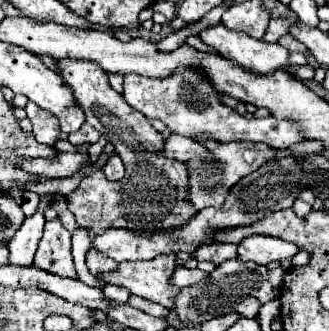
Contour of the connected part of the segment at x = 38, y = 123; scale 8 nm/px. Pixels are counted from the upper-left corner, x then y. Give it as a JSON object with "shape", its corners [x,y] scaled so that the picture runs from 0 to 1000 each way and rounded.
{"shape":[[[85,305],[79,311],[79,341],[97,360],[97,402],[109,414],[109,426],[140,432],[140,438],[164,438],[182,414],[182,378],[176,378],[176,353],[158,347],[140,329],[122,329],[109,311]]]}

